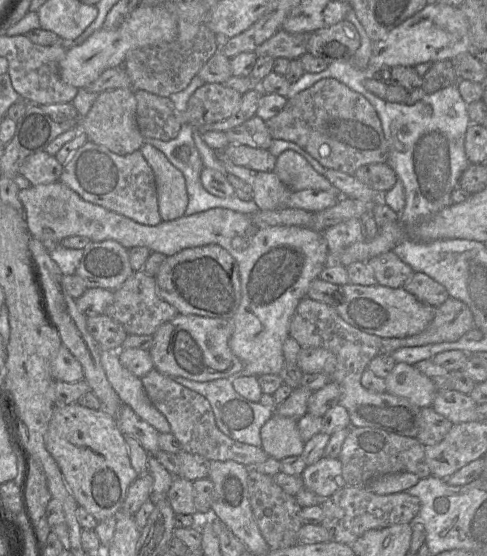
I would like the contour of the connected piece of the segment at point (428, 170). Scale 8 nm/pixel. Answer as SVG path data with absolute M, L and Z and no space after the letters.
M349 61L333 62L322 72L305 72L297 82L290 85L288 96L310 88L321 79L334 78L364 96L373 105L389 146L386 164L398 177L393 188L383 194L383 203L399 214L403 225L414 226L452 204L451 194L459 187L459 179L470 164L464 147L466 131L471 124L468 104L456 84L428 94L414 105L391 103L365 88L364 81L369 76L370 68L362 70Z

